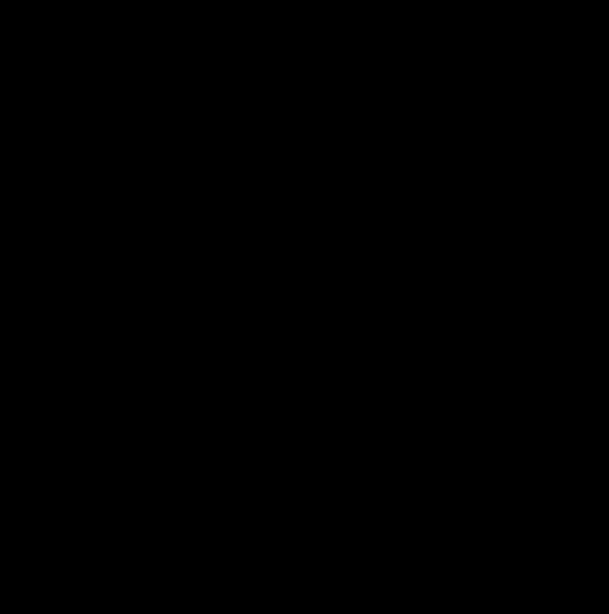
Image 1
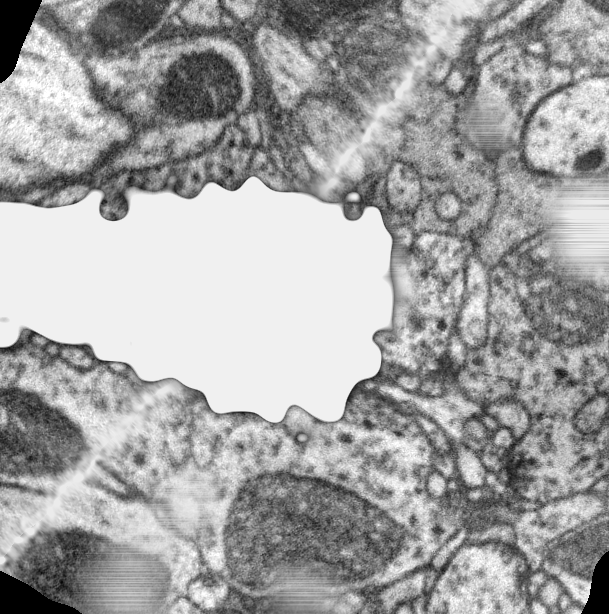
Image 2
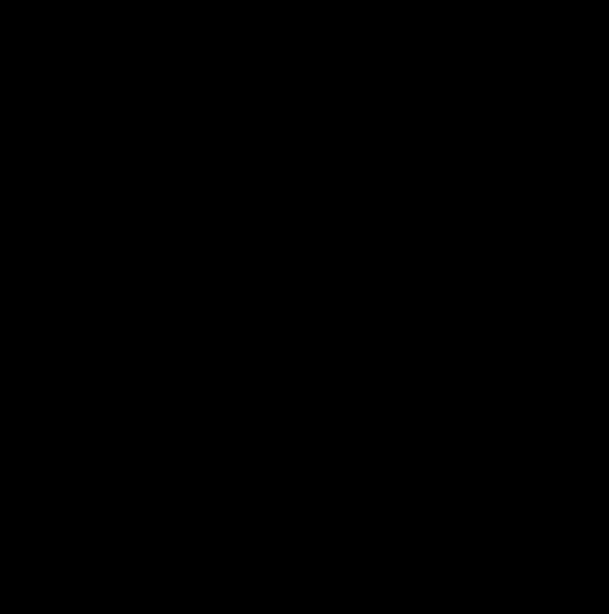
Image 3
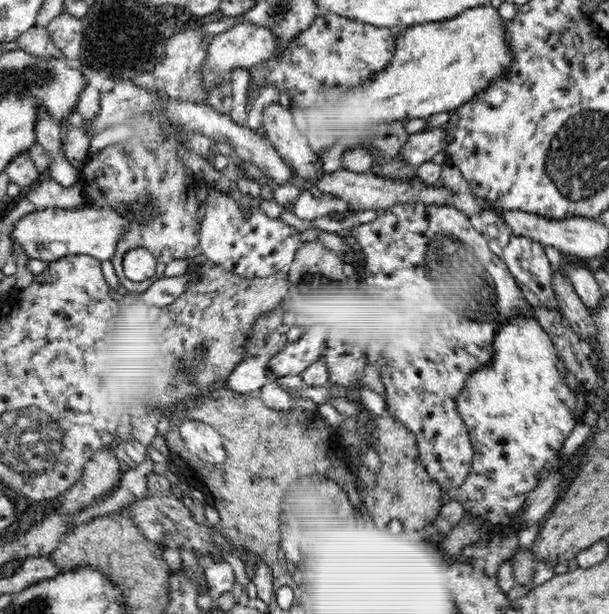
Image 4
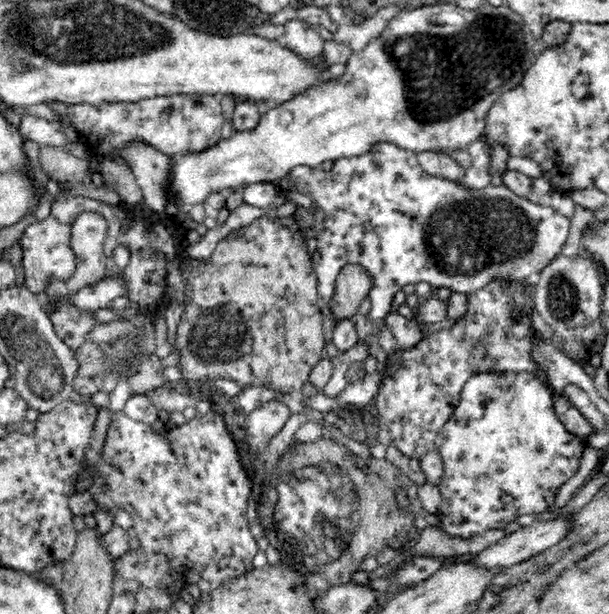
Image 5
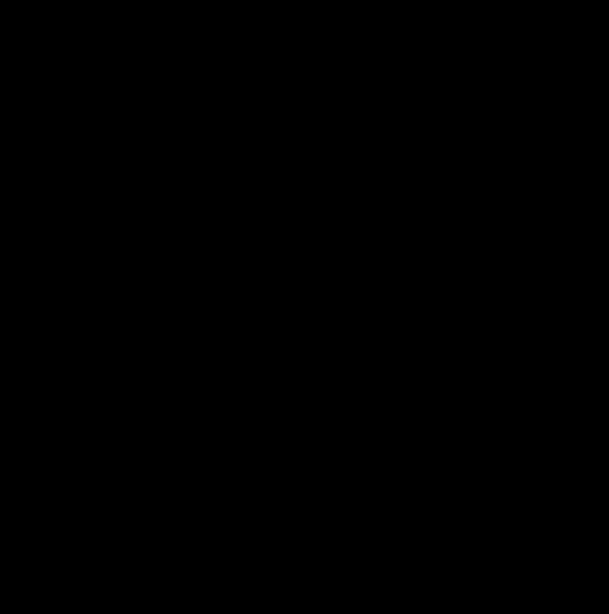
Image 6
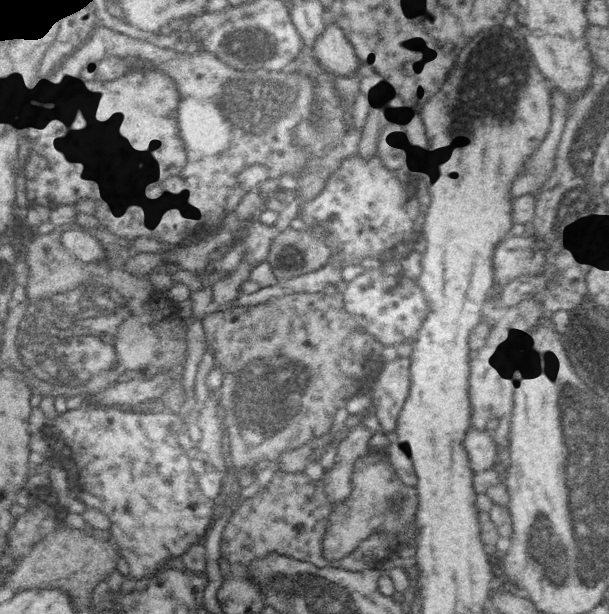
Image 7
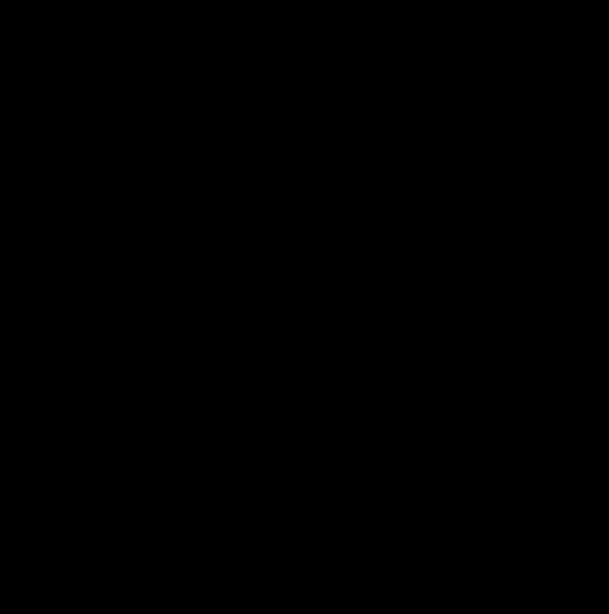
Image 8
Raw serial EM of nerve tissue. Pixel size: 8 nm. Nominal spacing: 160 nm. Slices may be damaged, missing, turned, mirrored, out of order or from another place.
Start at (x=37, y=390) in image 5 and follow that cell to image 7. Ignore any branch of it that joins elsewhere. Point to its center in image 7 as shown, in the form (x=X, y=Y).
(x=349, y=600)

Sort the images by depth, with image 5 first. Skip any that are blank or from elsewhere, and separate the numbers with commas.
5, 7, 4, 2

